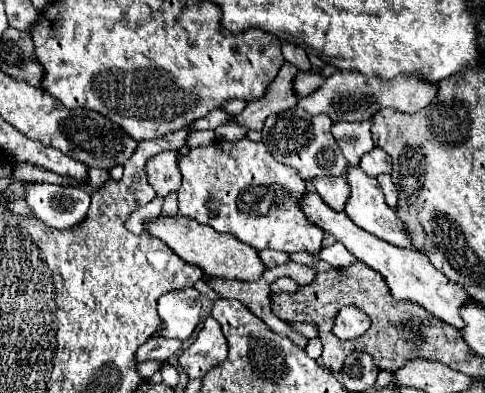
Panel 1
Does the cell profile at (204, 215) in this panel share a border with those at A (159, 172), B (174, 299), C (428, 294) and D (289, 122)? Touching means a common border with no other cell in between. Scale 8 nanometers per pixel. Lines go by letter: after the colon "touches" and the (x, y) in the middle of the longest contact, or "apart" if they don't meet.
A: touches (180, 173)
B: apart
C: touches (307, 216)
D: touches (283, 163)

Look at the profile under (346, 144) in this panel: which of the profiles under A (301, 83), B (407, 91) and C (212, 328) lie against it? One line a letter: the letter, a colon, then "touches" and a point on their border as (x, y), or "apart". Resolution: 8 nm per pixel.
A: apart
B: touches (352, 121)
C: apart

